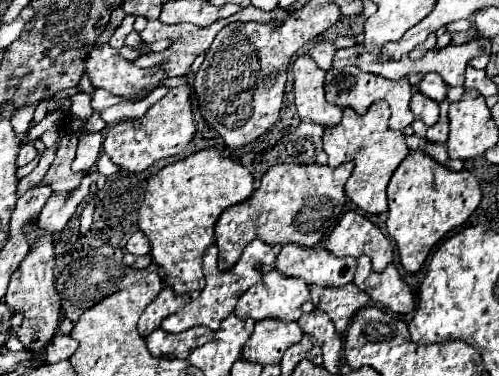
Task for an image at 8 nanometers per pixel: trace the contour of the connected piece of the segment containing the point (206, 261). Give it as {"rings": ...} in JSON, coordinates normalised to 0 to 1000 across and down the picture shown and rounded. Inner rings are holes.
{"rings":[[[511,636],[487,662],[483,689],[463,715],[443,721],[435,710],[435,652],[419,652],[411,678],[407,678],[407,726],[411,726],[411,747],[415,747],[411,769],[399,779],[395,795],[387,795],[367,822],[359,822],[359,832],[347,832],[343,843],[335,843],[323,870],[339,886],[359,886],[359,880],[371,880],[371,875],[391,870],[391,864],[415,864],[419,875],[435,875],[439,859],[455,838],[467,832],[471,806],[483,790],[483,779],[491,779],[503,758],[511,758],[527,726],[535,726],[551,710],[551,684],[555,684],[555,662],[547,652],[535,652],[519,636]]]}

